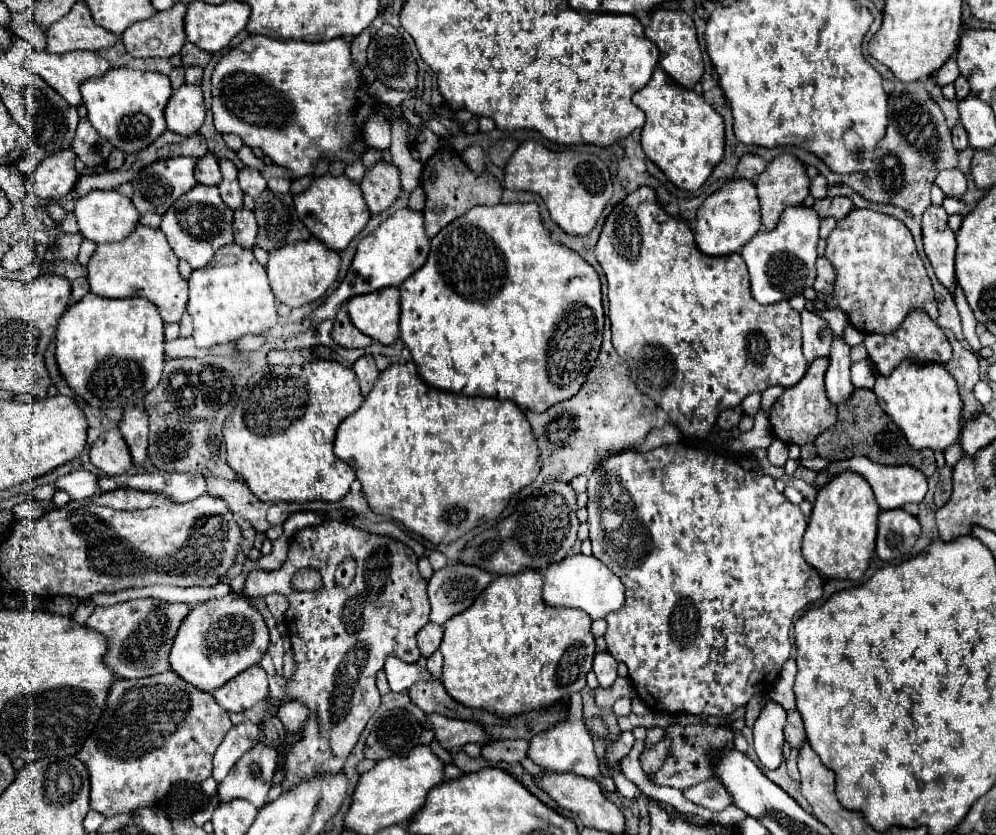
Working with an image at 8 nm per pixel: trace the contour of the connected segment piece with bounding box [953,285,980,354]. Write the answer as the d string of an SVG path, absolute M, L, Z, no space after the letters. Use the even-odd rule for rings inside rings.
M958 285L956 286L953 299L961 317L964 338L970 344L972 349L976 351L976 354L979 354L980 341L976 332L978 321L974 317L973 312L963 294L963 291Z

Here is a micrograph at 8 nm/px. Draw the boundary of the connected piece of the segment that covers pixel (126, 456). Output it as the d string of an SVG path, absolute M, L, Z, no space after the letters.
M118 427L102 433L90 447L90 461L106 475L122 475L132 467L128 445Z

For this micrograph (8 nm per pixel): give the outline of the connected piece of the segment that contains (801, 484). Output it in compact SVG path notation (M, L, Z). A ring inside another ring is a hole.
M794 479L792 486L798 489L798 491L802 493L804 499L806 499L808 502L813 503L815 501L817 490L810 484L801 479Z

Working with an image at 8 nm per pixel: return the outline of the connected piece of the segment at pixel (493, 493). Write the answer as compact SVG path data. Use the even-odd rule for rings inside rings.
M414 361L384 369L362 407L340 423L334 453L356 471L370 509L404 523L410 531L438 543L452 543L476 525L496 519L510 497L540 473L540 453L526 415L514 401L466 397L426 385Z

